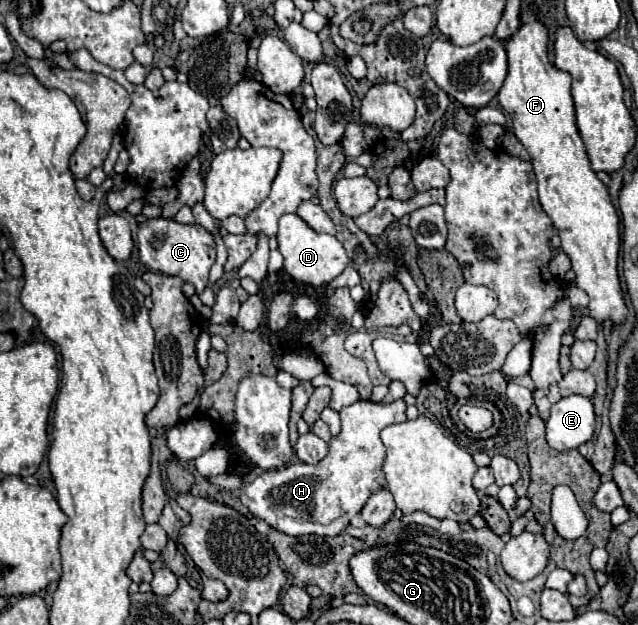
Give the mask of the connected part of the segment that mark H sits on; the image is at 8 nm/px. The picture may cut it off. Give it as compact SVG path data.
M400 398L390 404L376 404L368 400L358 400L352 406L346 406L340 410L342 428L340 434L332 436L328 440L328 454L318 464L304 464L294 462L278 470L266 470L258 474L250 484L244 484L240 490L240 502L258 518L268 522L278 532L284 532L288 536L300 536L300 534L324 534L324 536L336 536L340 534L350 520L360 514L368 498L386 486L384 478L384 444L380 440L382 428L406 422L406 402Z

